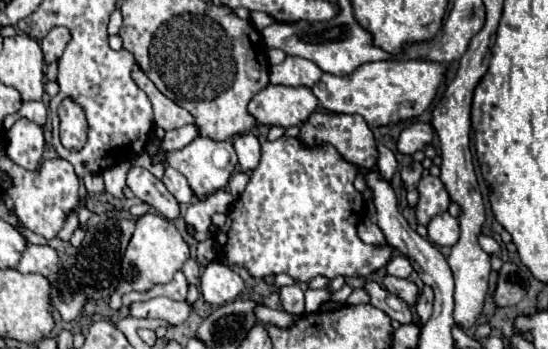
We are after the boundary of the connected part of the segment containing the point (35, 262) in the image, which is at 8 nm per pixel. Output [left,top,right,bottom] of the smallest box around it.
[17,243,59,283]

